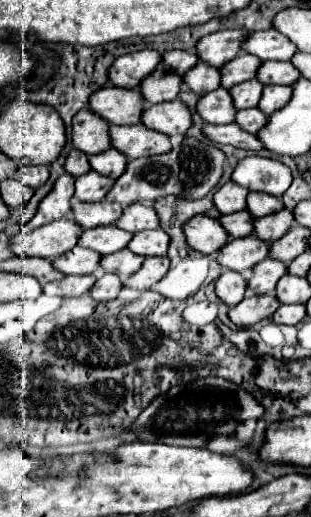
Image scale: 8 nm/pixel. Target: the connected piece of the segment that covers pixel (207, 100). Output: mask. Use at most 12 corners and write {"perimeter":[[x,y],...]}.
{"perimeter":[[226,88],[208,92],[198,114],[208,124],[232,124],[236,106]]}

